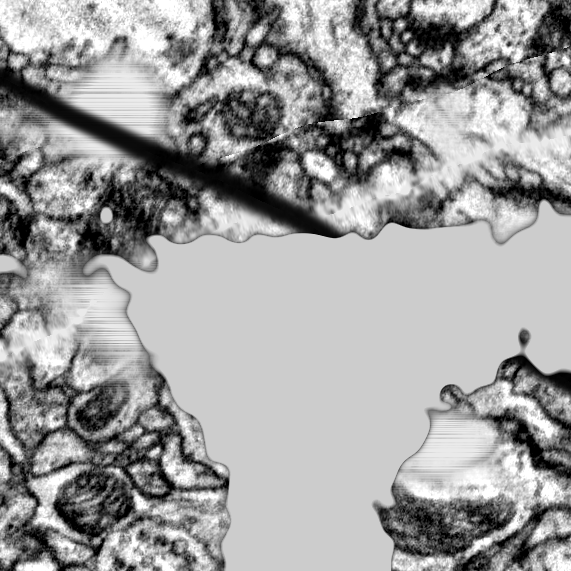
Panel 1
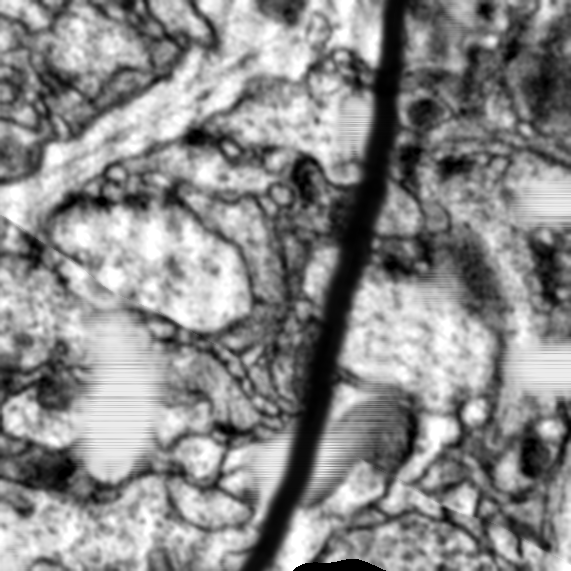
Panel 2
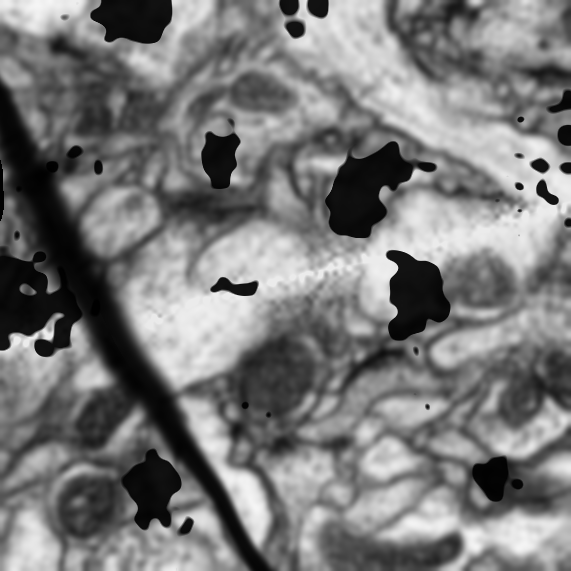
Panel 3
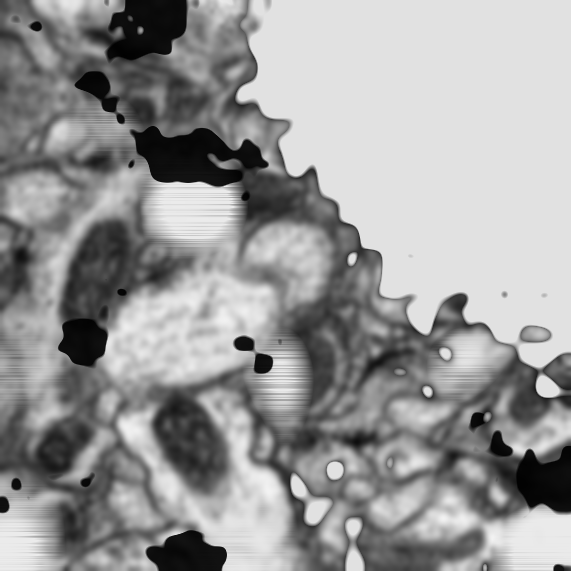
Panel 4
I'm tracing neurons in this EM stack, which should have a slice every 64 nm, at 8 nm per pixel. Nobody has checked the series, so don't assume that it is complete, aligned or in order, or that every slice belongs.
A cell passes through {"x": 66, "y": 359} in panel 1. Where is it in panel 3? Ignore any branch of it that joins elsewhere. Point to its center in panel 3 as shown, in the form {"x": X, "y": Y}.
{"x": 40, "y": 370}

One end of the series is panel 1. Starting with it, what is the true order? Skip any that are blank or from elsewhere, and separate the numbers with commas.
1, 3, 4, 2

